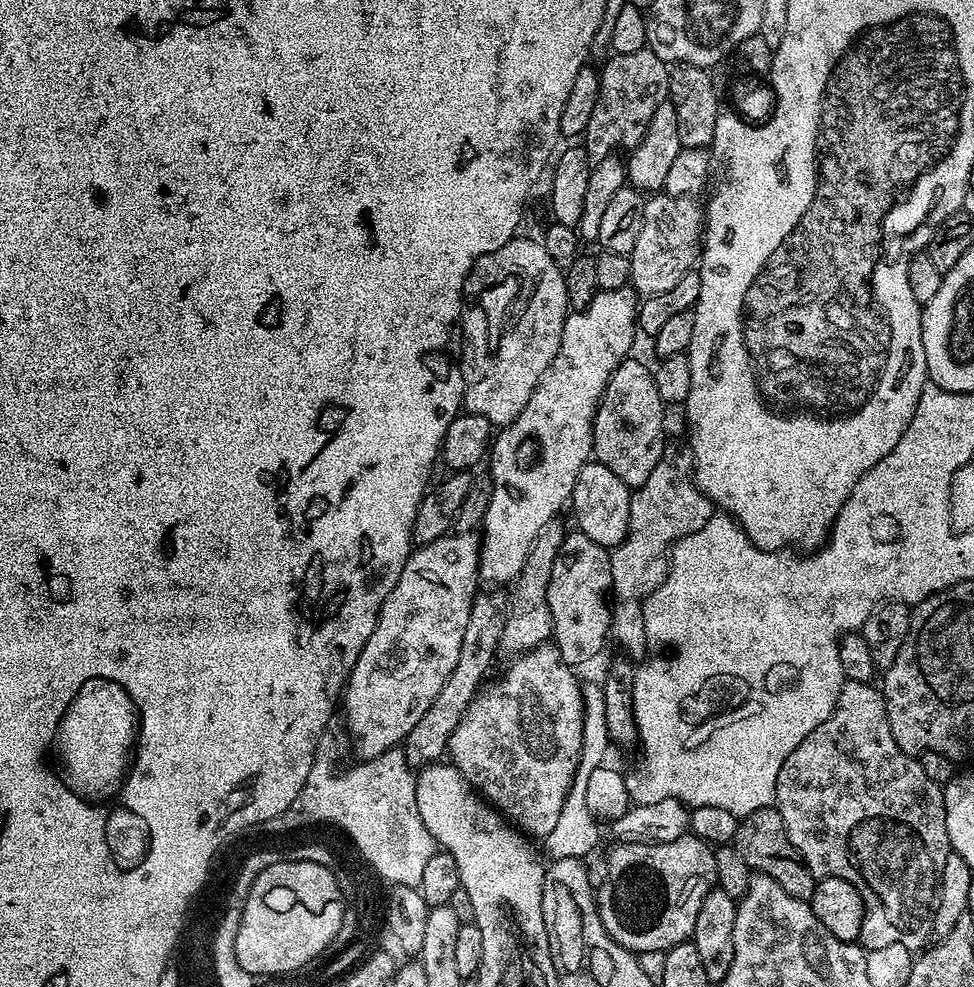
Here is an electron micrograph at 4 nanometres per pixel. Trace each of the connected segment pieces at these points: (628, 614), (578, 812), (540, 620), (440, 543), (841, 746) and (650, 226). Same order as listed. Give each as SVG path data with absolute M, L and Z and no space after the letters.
M665 443L658 458L658 466L650 470L650 478L632 492L630 526L626 538L611 549L612 557L612 606L613 641L621 644L629 657L643 653L648 647L644 630L644 602L651 592L666 578L672 548L694 530L702 530L714 514L712 499L696 484L692 474L692 450L687 443Z
M585 683L582 691L584 694L582 750L580 751L578 770L574 774L572 785L566 794L566 802L562 802L562 814L558 814L558 823L554 825L554 830L550 830L550 834L546 838L549 857L552 860L564 858L579 860L587 857L587 852L594 851L596 843L600 840L601 825L594 818L594 814L590 814L590 806L586 806L586 785L590 774L594 774L594 770L598 770L605 763L604 755L608 752L608 746L610 747L610 739L606 728L605 699L601 685Z
M554 519L546 526L542 526L538 538L534 538L534 546L530 546L530 554L519 576L511 585L508 617L500 639L500 652L504 654L509 652L509 657L516 658L532 651L539 644L545 643L552 635L548 587L550 586L550 574L554 571L554 558L558 558L558 550L566 535L566 528L563 528L560 523L559 519Z
M461 532L421 544L409 555L406 566L386 602L380 608L374 634L362 646L362 654L348 676L342 693L342 712L352 735L352 748L360 760L369 760L386 750L403 745L404 739L418 726L418 718L430 710L430 702L438 698L438 690L446 686L446 678L458 666L458 650L462 650L462 634L470 622L472 602L478 595L480 578L480 541L476 532Z
M857 680L844 683L830 718L818 730L810 730L798 750L782 762L774 806L782 814L786 834L810 874L817 878L846 878L862 894L864 917L858 943L865 953L899 944L920 950L933 935L942 866L946 866L950 851L944 790L926 778L917 757L908 755L894 742L883 691L874 685Z
M652 194L645 199L642 230L638 242L630 253L632 261L631 287L641 297L666 294L682 274L697 267L706 227L706 212L699 199L690 196L669 196Z

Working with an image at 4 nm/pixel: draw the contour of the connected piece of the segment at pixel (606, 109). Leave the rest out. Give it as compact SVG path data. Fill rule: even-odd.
M645 46L642 50L634 50L634 54L612 54L604 62L604 68L599 69L598 102L594 102L594 114L590 114L582 137L582 146L593 162L619 153L619 148L637 148L646 134L650 118L654 118L654 110L668 100L670 68L651 48Z

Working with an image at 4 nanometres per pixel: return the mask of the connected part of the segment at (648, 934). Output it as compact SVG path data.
M685 834L680 836L674 842L662 842L661 844L638 844L635 842L620 842L615 845L617 848L608 856L608 861L604 864L604 881L599 881L598 887L594 892L596 902L596 911L600 913L602 926L608 931L608 937L616 944L622 945L626 950L643 954L643 952L663 953L674 944L682 944L692 939L694 922L698 922L698 910L702 907L702 898L710 894L710 890L717 887L715 874L715 854L713 845L704 840L699 840L697 836Z

